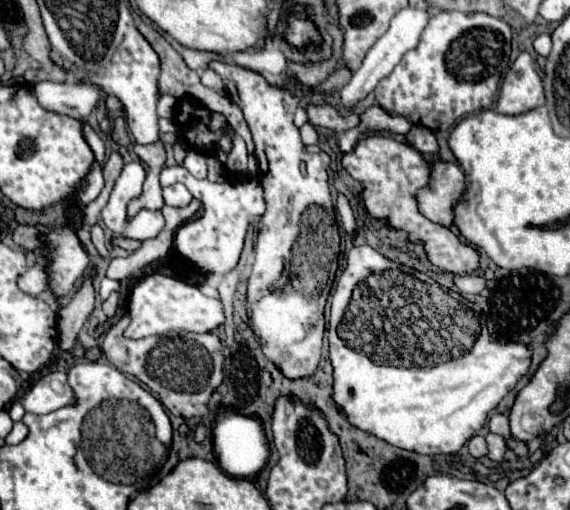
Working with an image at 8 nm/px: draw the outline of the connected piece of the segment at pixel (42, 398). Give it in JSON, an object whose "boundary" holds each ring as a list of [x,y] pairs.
{"boundary":[[[50,372],[42,376],[34,388],[22,398],[22,406],[32,414],[50,414],[64,406],[74,406],[74,390],[64,372]]]}

